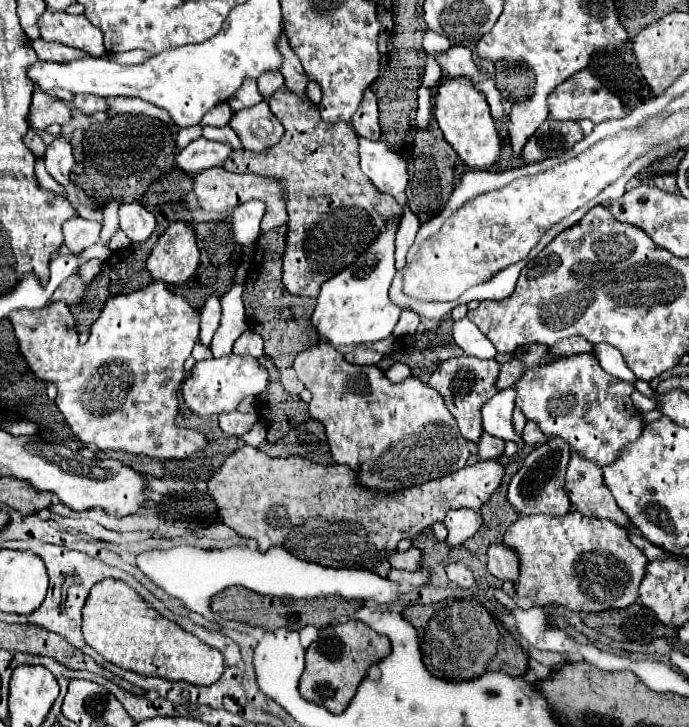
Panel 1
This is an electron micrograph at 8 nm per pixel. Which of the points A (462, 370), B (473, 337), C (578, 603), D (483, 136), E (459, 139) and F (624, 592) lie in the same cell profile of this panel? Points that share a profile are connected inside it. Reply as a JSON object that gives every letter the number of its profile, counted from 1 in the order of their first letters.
{"A":1,"B":2,"C":3,"D":4,"E":4,"F":3}

